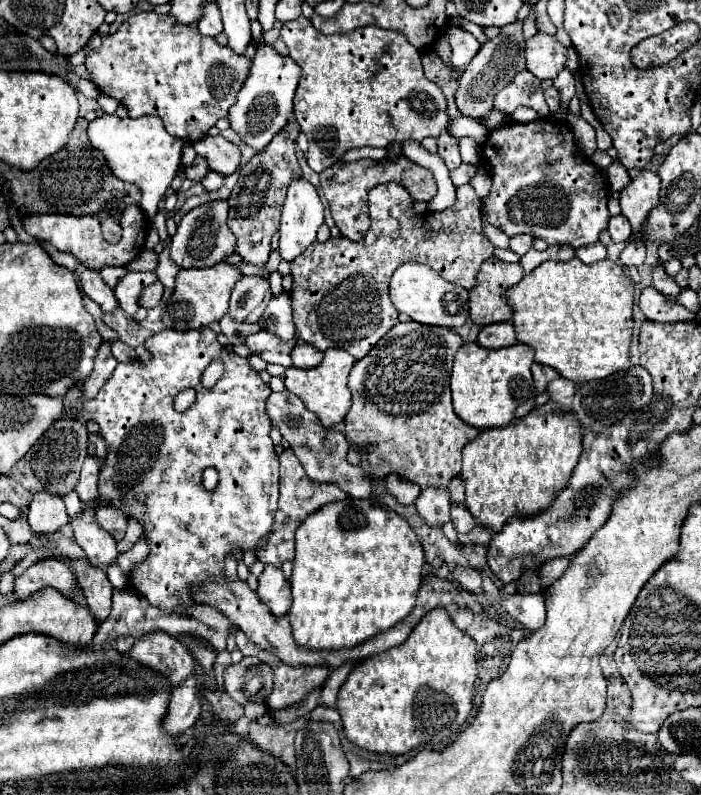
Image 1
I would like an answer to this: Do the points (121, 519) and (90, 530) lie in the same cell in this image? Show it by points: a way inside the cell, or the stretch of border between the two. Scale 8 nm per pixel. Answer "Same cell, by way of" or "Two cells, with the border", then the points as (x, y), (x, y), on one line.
Two cells, with the border (95, 506), (98, 523), (118, 543)

